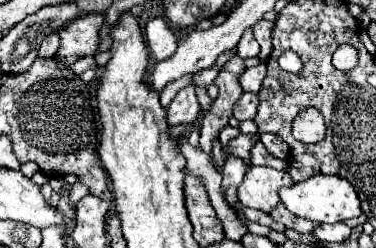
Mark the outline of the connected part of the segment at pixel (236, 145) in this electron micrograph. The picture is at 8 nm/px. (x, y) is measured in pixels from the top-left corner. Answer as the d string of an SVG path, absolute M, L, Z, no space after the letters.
M239 134L235 140L231 140L229 154L237 154L239 158L245 158L245 162L249 162L249 150L251 150L253 142L257 142L257 136Z

